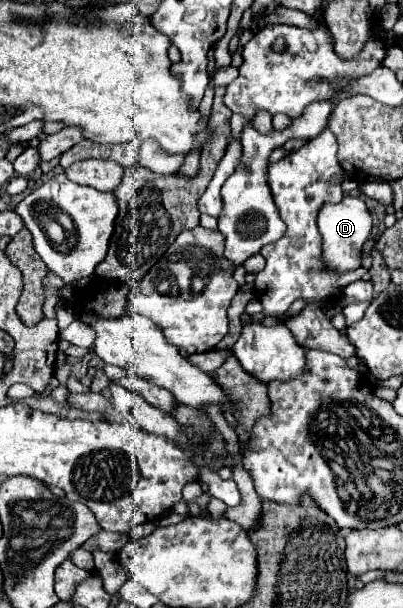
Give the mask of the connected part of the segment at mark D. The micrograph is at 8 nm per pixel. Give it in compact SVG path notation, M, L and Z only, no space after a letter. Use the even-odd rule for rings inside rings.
M344 197L336 205L324 205L317 217L317 226L324 237L324 263L338 273L354 271L360 267L360 251L362 245L368 241L372 231L372 215L366 207L366 203L358 197Z

